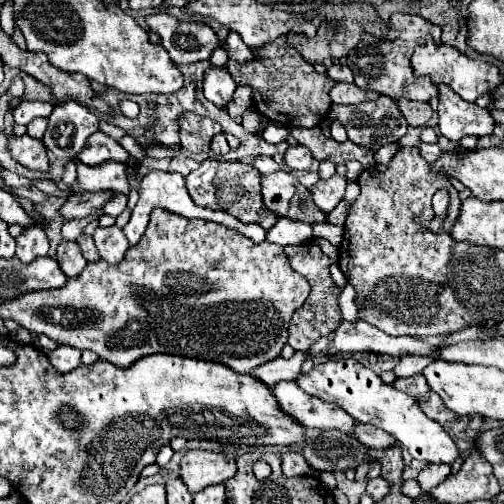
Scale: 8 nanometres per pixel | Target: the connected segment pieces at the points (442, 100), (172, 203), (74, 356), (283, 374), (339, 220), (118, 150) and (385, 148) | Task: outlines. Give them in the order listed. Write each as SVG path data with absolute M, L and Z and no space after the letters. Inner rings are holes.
M439 86L439 130L449 140L461 140L463 136L491 136L493 118L487 108L465 102L449 86Z
M159 170L157 172L151 172L145 178L141 178L141 182L137 182L137 190L139 190L139 202L133 208L133 214L131 214L129 224L123 228L123 232L125 232L125 236L127 236L127 240L129 240L131 246L135 246L139 242L139 238L143 236L143 232L147 228L147 222L149 222L149 214L151 214L153 208L163 208L167 212L173 212L173 214L179 214L179 216L185 216L185 218L201 218L201 220L209 220L209 222L215 222L215 224L223 224L223 226L233 228L239 234L247 236L255 244L259 244L259 242L265 240L267 230L263 226L259 226L259 224L243 224L237 218L229 216L227 212L215 212L215 210L207 210L207 208L201 208L201 206L193 204L189 192L185 190L185 178L181 174L175 174L175 172L159 172Z
M57 346L53 352L47 354L51 364L61 372L71 372L81 364L81 350L71 348L71 346Z
M305 350L305 352L295 352L291 358L275 358L267 364L261 364L259 368L251 370L251 374L263 382L265 386L271 388L271 384L279 382L279 380L295 380L299 376L299 370L303 366L305 360L311 360L311 350Z
M341 200L339 204L337 204L337 208L333 208L329 214L327 214L327 222L331 222L331 224L339 224L339 226L343 226L343 222L345 222L345 208L349 206L349 202L345 202L345 200Z
M95 132L83 152L79 152L77 160L81 164L87 164L87 166L99 166L107 160L117 160L117 162L125 162L129 158L129 152L125 148L121 148L113 138L109 138L107 134L103 132Z
M387 143L379 148L379 152L375 154L376 164L388 164L398 151L399 146L395 143Z

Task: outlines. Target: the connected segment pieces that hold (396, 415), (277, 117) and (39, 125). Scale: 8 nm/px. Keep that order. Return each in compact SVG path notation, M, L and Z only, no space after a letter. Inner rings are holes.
M327 360L325 364L313 366L307 376L299 376L297 382L307 394L325 402L335 402L359 422L373 424L395 436L397 442L407 448L409 454L417 460L423 460L427 464L453 464L461 456L449 434L435 420L427 418L421 412L415 398L395 390L393 386L385 386L375 372L357 360Z
M279 36L275 42L265 44L263 48L251 48L251 52L255 56L253 60L243 64L231 60L227 70L239 86L251 86L253 108L259 114L285 128L313 128L327 118L331 108L329 90L335 82L327 74L317 74L313 66L287 44L285 36Z
M36 118L27 125L27 134L33 138L42 140L47 124L48 118Z

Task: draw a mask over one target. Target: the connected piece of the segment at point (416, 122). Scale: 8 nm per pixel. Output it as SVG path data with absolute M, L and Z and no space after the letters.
M397 100L401 114L405 116L409 126L425 126L433 114L427 102L411 102L411 100Z

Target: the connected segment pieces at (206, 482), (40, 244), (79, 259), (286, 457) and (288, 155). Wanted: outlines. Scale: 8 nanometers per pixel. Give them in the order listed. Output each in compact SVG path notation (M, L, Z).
M191 450L181 458L179 474L191 494L211 486L225 484L231 476L235 476L237 466L221 452L211 450Z
M27 226L17 238L17 258L21 262L31 262L37 256L47 256L49 240L41 226Z
M63 240L57 248L57 262L59 262L63 274L69 278L77 278L81 274L81 270L87 266L87 260L83 258L79 244L67 242L67 240Z
M289 451L282 455L282 471L287 477L307 475L310 466L298 452Z
M299 144L299 146L289 146L289 150L283 154L285 156L285 166L289 168L289 170L309 170L311 168L311 162L313 162L313 156L311 156L311 152L303 146L303 144Z

